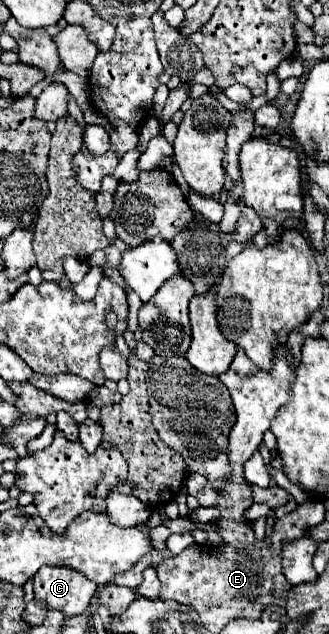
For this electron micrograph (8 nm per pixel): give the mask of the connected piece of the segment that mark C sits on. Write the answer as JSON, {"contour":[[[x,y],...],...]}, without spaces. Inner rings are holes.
{"contour":[[[45,566],[33,576],[35,600],[49,610],[59,610],[65,616],[77,616],[91,604],[97,584],[77,574],[71,568]]]}

